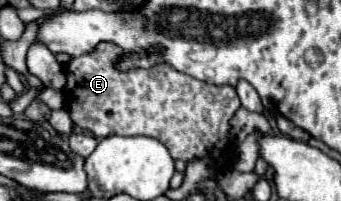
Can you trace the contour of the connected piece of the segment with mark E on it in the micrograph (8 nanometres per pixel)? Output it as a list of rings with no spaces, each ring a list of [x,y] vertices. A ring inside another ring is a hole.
[[[101,41],[93,51],[71,57],[63,65],[67,83],[63,87],[65,105],[75,127],[89,131],[95,139],[107,135],[145,135],[159,139],[171,157],[183,161],[211,157],[215,169],[227,169],[235,161],[235,147],[229,141],[231,117],[241,107],[237,91],[231,85],[209,85],[179,73],[169,63],[157,63],[149,69],[119,71],[115,63],[123,49]]]

